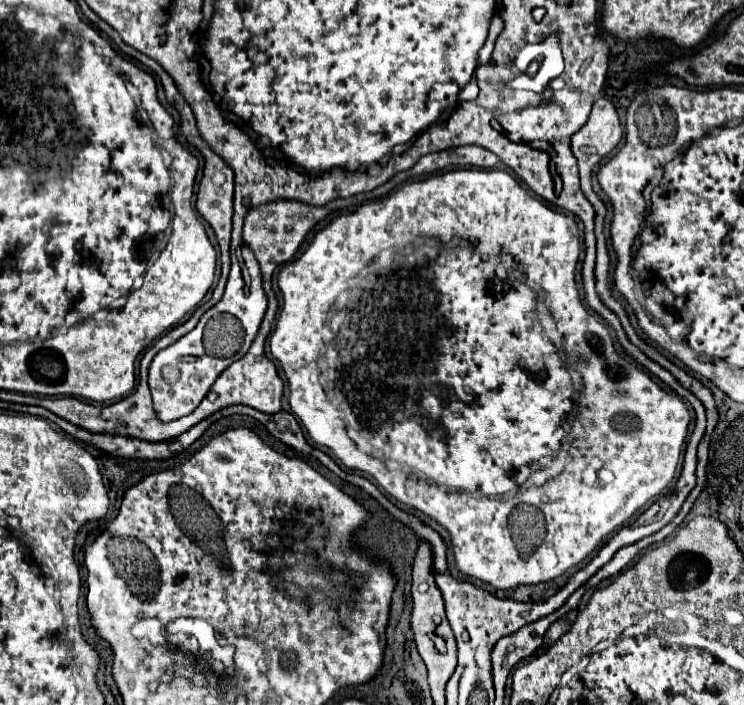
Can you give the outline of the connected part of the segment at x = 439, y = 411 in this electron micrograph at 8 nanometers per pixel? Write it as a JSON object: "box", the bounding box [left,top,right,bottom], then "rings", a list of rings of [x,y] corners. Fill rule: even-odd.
{"box":[269,169,691,590],"rings":[[[458,169],[453,170],[453,172],[445,172],[438,174],[431,174],[429,177],[425,178],[425,180],[419,180],[419,182],[413,182],[413,184],[407,184],[407,186],[403,186],[403,188],[399,188],[399,190],[390,193],[389,195],[382,197],[380,199],[367,201],[367,204],[363,204],[363,206],[359,206],[355,212],[349,212],[349,214],[343,214],[343,216],[339,216],[339,218],[335,218],[335,220],[331,220],[323,230],[319,230],[317,234],[315,234],[315,238],[313,238],[313,242],[311,242],[311,246],[297,258],[297,260],[293,260],[291,264],[287,264],[287,266],[283,266],[281,268],[281,272],[277,274],[277,284],[279,284],[279,290],[281,290],[281,294],[283,294],[283,304],[281,304],[281,310],[279,310],[279,318],[275,320],[275,330],[273,330],[273,334],[271,334],[271,338],[269,338],[269,348],[271,348],[271,354],[273,354],[273,358],[281,364],[281,368],[283,368],[283,372],[285,372],[285,378],[287,378],[287,382],[289,382],[289,406],[291,406],[291,410],[295,412],[295,416],[301,420],[301,424],[307,428],[307,432],[309,432],[309,436],[311,436],[311,440],[315,442],[315,444],[321,444],[321,446],[325,446],[325,448],[329,448],[339,460],[341,460],[341,464],[345,466],[345,468],[349,468],[349,470],[357,470],[357,472],[365,472],[365,474],[371,474],[377,482],[379,482],[379,486],[381,488],[385,488],[385,492],[389,492],[395,500],[399,500],[399,502],[403,502],[405,506],[411,506],[411,508],[415,508],[415,510],[419,510],[419,512],[423,512],[423,514],[427,514],[429,518],[433,518],[437,524],[441,524],[447,532],[449,532],[449,536],[451,536],[451,546],[453,546],[453,558],[455,558],[455,566],[457,566],[457,570],[461,572],[461,574],[465,574],[465,576],[471,576],[471,578],[477,578],[477,580],[481,580],[481,582],[485,582],[485,584],[491,584],[493,588],[497,588],[497,590],[509,590],[509,588],[515,588],[515,586],[519,586],[519,584],[541,584],[541,582],[549,582],[549,580],[555,580],[557,576],[561,576],[563,572],[567,572],[569,568],[573,568],[573,566],[577,566],[579,562],[583,562],[597,546],[599,546],[599,542],[607,536],[607,534],[611,534],[611,532],[615,532],[617,528],[621,528],[621,526],[625,526],[649,500],[653,500],[655,496],[659,496],[669,484],[671,484],[671,480],[673,480],[673,476],[675,476],[675,470],[677,470],[677,464],[679,464],[679,456],[681,456],[681,448],[683,448],[683,442],[685,442],[685,438],[687,438],[687,430],[689,430],[689,422],[691,422],[691,414],[689,414],[689,410],[687,410],[687,406],[685,406],[685,402],[677,396],[677,394],[673,394],[673,392],[667,392],[665,388],[661,388],[633,358],[629,358],[627,354],[621,354],[621,352],[617,352],[617,348],[615,348],[615,344],[613,344],[613,338],[611,338],[611,334],[609,334],[609,330],[607,330],[607,326],[603,326],[597,318],[595,318],[595,314],[581,302],[581,298],[579,298],[579,290],[577,290],[577,280],[575,280],[575,270],[577,270],[577,262],[579,262],[579,228],[577,228],[577,222],[575,222],[575,218],[573,216],[569,216],[569,214],[563,214],[563,212],[555,212],[555,210],[551,210],[551,208],[547,208],[547,204],[545,204],[545,212],[543,212],[543,204],[545,202],[541,202],[539,198],[535,198],[529,190],[525,190],[509,172],[503,172],[503,170],[483,170],[483,169]],[[419,238],[435,238],[435,240],[439,240],[441,244],[445,244],[445,246],[421,246],[419,250],[421,250],[421,256],[423,256],[423,264],[421,264],[421,268],[419,270],[415,270],[413,266],[401,266],[400,254],[397,252],[390,253],[390,249],[398,248],[401,249],[411,247],[412,250],[416,249],[415,242],[419,240]],[[451,238],[467,238],[469,242],[473,242],[473,244],[479,244],[479,250],[475,248],[475,246],[471,246],[471,244],[465,244],[465,242],[459,242],[459,244],[455,244],[455,242],[449,242],[447,244],[447,240],[451,240]],[[483,252],[491,252],[491,254],[501,254],[501,256],[511,256],[515,262],[517,262],[517,270],[521,270],[523,274],[525,274],[525,278],[527,278],[527,284],[539,284],[541,286],[541,292],[543,294],[539,294],[539,302],[543,302],[549,310],[551,310],[551,314],[555,316],[555,324],[557,324],[557,330],[559,332],[563,332],[563,336],[565,336],[565,342],[563,342],[563,348],[565,348],[565,356],[567,356],[567,360],[573,360],[573,370],[577,370],[579,374],[581,374],[581,384],[583,384],[583,396],[581,396],[581,402],[577,404],[577,418],[581,418],[583,420],[583,424],[585,424],[585,432],[587,432],[587,436],[583,439],[574,439],[570,444],[570,454],[572,455],[572,461],[575,460],[573,458],[573,444],[591,444],[591,454],[595,454],[595,458],[593,458],[590,464],[587,464],[585,468],[583,468],[583,472],[581,472],[581,482],[557,482],[557,478],[555,480],[551,480],[551,482],[547,482],[545,486],[541,486],[541,488],[531,488],[533,487],[533,472],[535,470],[543,470],[543,468],[547,468],[549,464],[551,464],[551,460],[559,454],[559,450],[561,450],[561,444],[563,442],[569,442],[569,432],[571,432],[571,426],[573,426],[573,422],[575,422],[575,414],[571,412],[573,410],[573,406],[575,406],[575,400],[573,400],[573,396],[575,396],[575,384],[573,384],[573,378],[571,378],[571,372],[569,372],[569,368],[565,366],[565,362],[561,360],[561,348],[559,346],[555,346],[551,340],[549,340],[549,336],[545,334],[545,330],[543,330],[543,326],[541,326],[541,320],[539,320],[539,308],[537,308],[537,292],[533,290],[533,288],[529,288],[529,286],[525,286],[525,282],[519,282],[517,278],[513,278],[511,276],[511,272],[515,270],[513,266],[503,266],[501,262],[503,262],[503,258],[501,256],[489,256],[489,254],[483,254]],[[545,292],[555,292],[555,302],[553,300],[549,300],[547,296],[545,296]],[[599,458],[603,460],[603,468],[609,468],[609,470],[595,470],[595,465],[599,464]],[[503,502],[507,502],[507,506],[515,506],[515,508],[491,508],[491,504],[503,504]]]}

